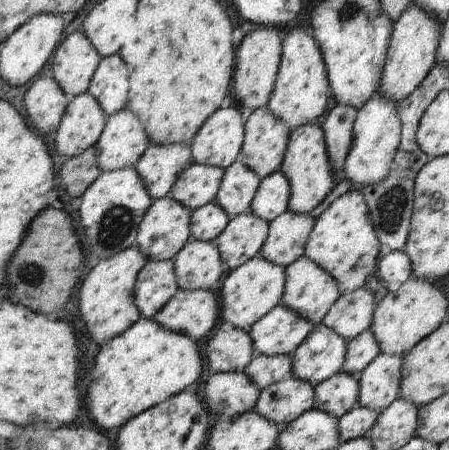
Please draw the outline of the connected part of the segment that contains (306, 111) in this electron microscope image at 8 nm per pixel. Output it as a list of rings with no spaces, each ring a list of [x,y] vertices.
[[[292,29],[282,37],[281,60],[276,74],[275,86],[267,108],[292,129],[316,122],[328,109],[328,99],[332,95],[327,80],[326,66],[311,31]]]

